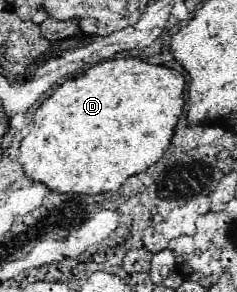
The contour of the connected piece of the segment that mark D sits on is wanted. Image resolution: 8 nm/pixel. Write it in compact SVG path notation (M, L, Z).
M125 57L91 65L79 77L65 79L35 109L29 131L21 141L19 163L29 179L57 193L101 195L119 189L127 177L155 165L169 147L173 127L183 111L185 77L165 65Z

